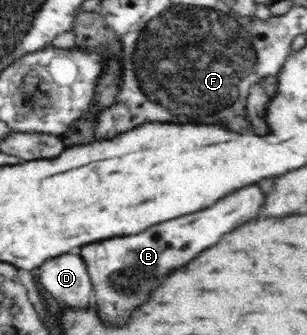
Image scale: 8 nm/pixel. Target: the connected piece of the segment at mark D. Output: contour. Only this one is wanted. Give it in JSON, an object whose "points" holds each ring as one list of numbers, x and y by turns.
{"points":[[61,255,45,261,35,275,45,289,65,307,85,309,91,299,91,281,79,255]]}

